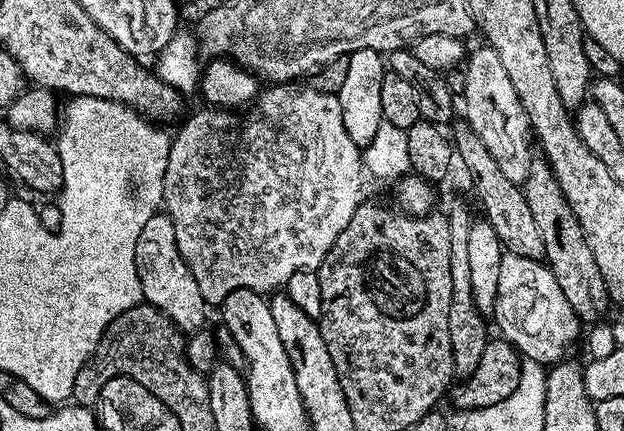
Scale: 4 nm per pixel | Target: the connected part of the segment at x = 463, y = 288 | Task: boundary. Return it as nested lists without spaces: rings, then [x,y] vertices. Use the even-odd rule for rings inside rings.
[[[457,200],[444,213],[448,229],[451,232],[451,314],[447,314],[447,326],[451,334],[451,354],[453,355],[453,371],[458,377],[470,376],[479,366],[479,358],[483,358],[483,350],[489,345],[491,333],[485,329],[486,317],[475,306],[475,298],[471,290],[471,269],[467,254],[467,234],[471,234],[471,217],[469,208],[463,201]]]

